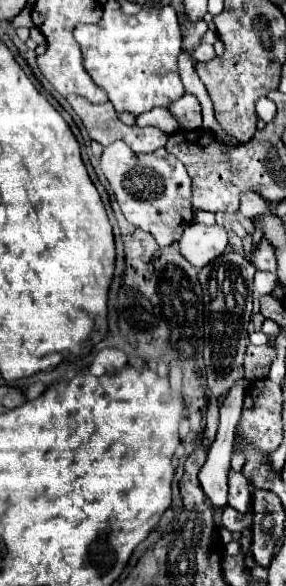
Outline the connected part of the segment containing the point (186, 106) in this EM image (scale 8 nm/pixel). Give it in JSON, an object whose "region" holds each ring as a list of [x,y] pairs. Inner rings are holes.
{"region":[[[184,94],[180,100],[170,104],[168,110],[178,120],[182,130],[198,130],[198,128],[202,128],[200,104],[198,104],[198,100],[192,94]]]}

